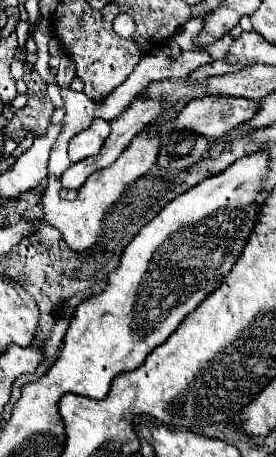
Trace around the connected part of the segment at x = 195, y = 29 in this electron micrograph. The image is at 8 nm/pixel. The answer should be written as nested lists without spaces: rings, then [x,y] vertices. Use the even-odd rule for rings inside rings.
[[[197,17],[193,21],[187,21],[187,25],[183,25],[183,29],[179,29],[175,41],[181,47],[181,51],[193,51],[193,39],[199,35],[199,31],[203,29],[203,17]]]

